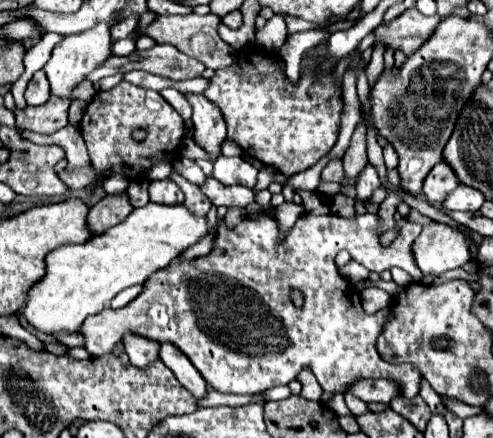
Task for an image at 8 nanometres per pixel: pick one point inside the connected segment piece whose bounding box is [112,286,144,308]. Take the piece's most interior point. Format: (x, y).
(129, 294)

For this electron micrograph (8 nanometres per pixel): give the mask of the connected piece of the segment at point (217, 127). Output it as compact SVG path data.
M188 94L190 104L194 106L194 140L214 162L220 156L222 142L226 140L226 122L220 110L208 102L202 94Z

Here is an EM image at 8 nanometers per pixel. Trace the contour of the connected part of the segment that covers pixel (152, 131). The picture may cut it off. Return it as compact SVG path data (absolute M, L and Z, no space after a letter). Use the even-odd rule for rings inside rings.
M128 82L116 84L108 92L98 92L84 110L84 122L80 122L80 132L84 126L84 142L92 160L92 166L108 178L114 172L122 172L128 178L138 178L154 162L174 162L180 156L180 142L184 136L182 116L160 96L160 92L146 90ZM144 128L148 132L144 142L136 142L132 132Z

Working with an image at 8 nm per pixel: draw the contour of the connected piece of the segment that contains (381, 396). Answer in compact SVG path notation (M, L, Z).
M360 380L348 392L364 402L390 404L392 398L400 394L400 384L394 380Z

